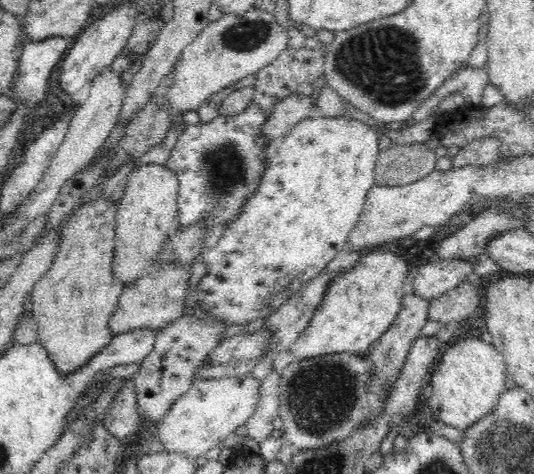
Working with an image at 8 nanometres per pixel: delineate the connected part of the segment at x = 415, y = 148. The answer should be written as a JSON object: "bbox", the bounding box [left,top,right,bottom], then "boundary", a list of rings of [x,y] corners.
{"bbox":[375,141,437,187],"boundary":[[[426,141],[423,143],[411,143],[411,145],[391,144],[389,148],[379,151],[377,165],[375,165],[375,184],[385,187],[397,187],[419,182],[429,176],[435,163],[437,163],[436,150],[429,148]]]}

